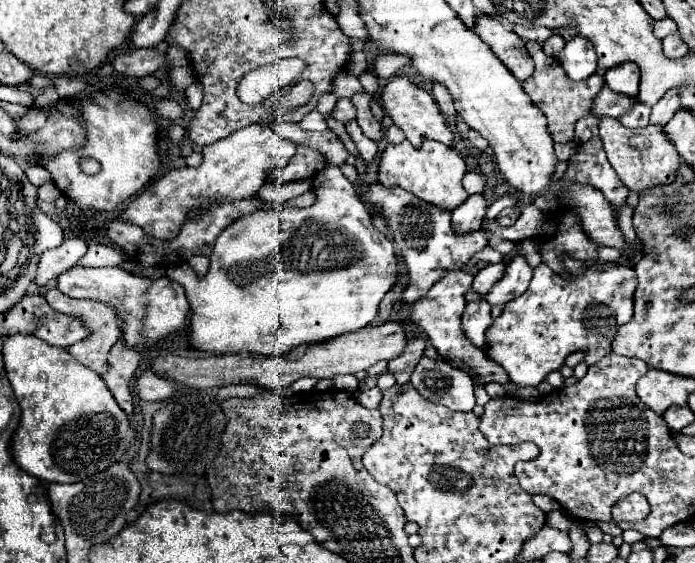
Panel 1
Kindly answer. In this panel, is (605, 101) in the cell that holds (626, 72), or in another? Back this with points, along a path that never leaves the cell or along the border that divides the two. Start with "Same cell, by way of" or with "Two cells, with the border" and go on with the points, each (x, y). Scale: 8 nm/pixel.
Two cells, with the border (606, 84), (617, 93), (630, 95), (631, 97), (636, 98)

